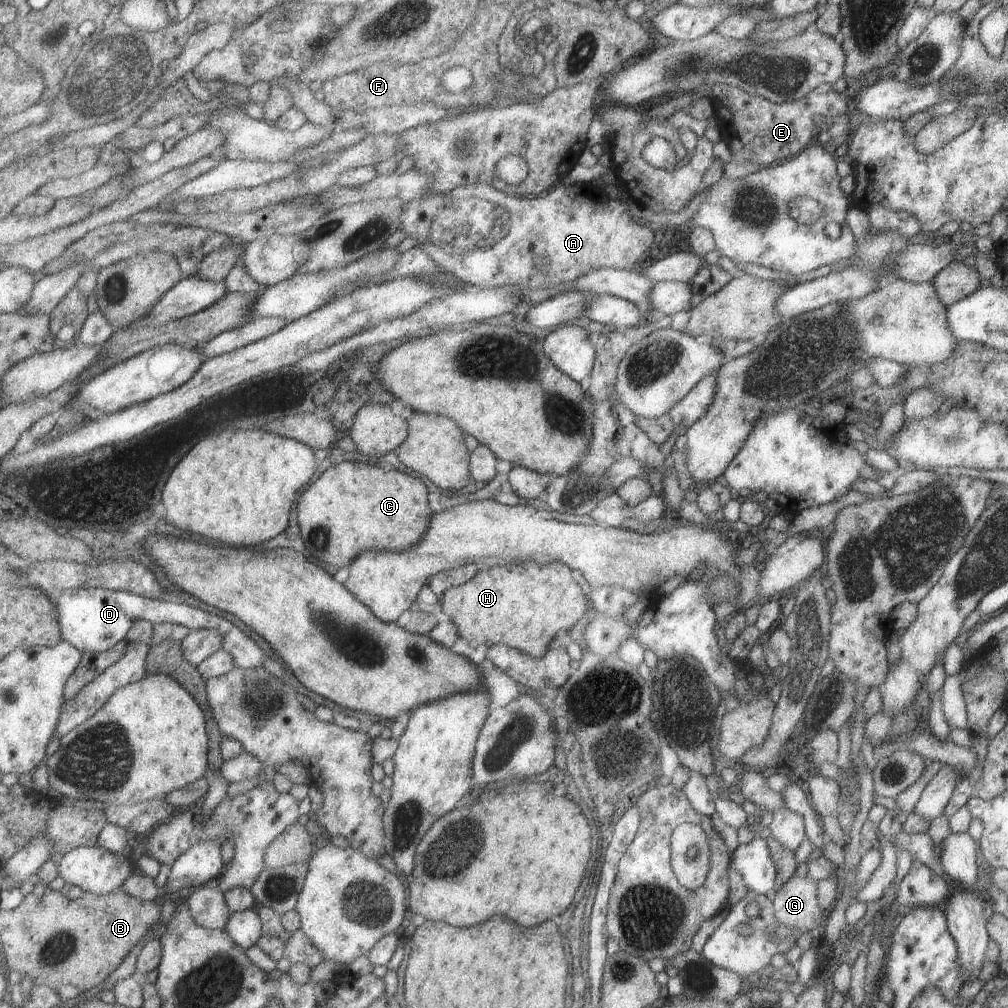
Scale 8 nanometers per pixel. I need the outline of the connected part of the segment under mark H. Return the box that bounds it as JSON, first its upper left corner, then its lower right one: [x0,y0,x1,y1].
[441,561,587,658]

